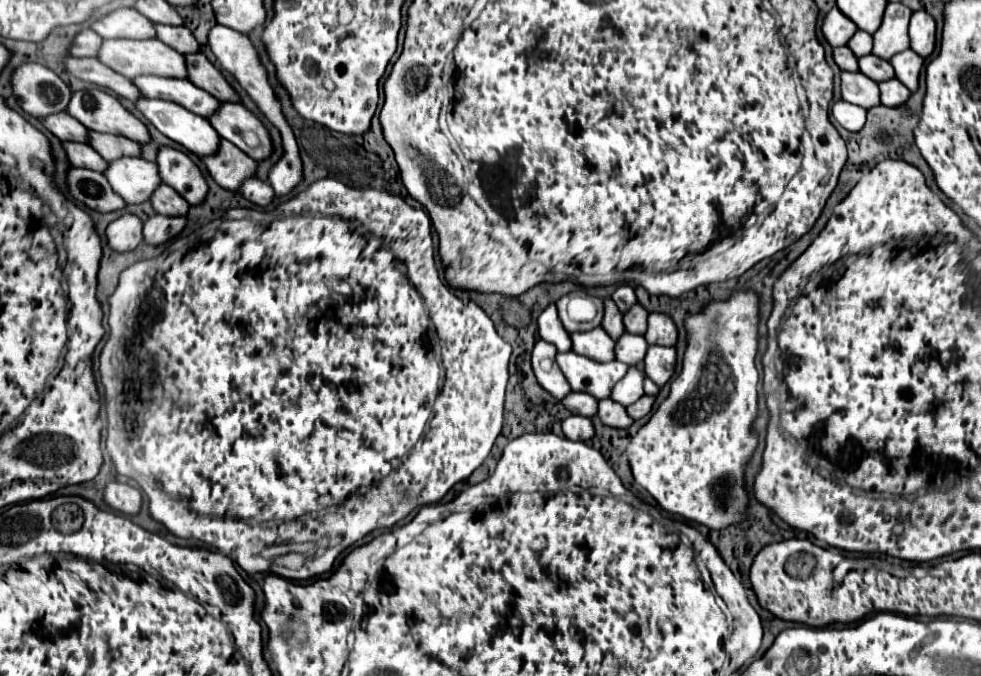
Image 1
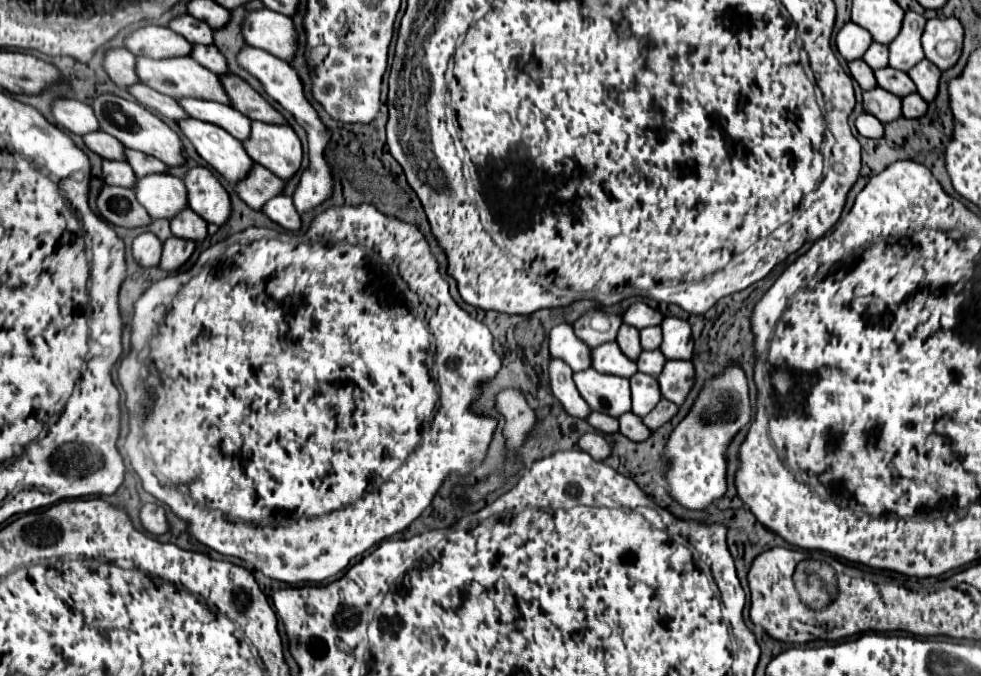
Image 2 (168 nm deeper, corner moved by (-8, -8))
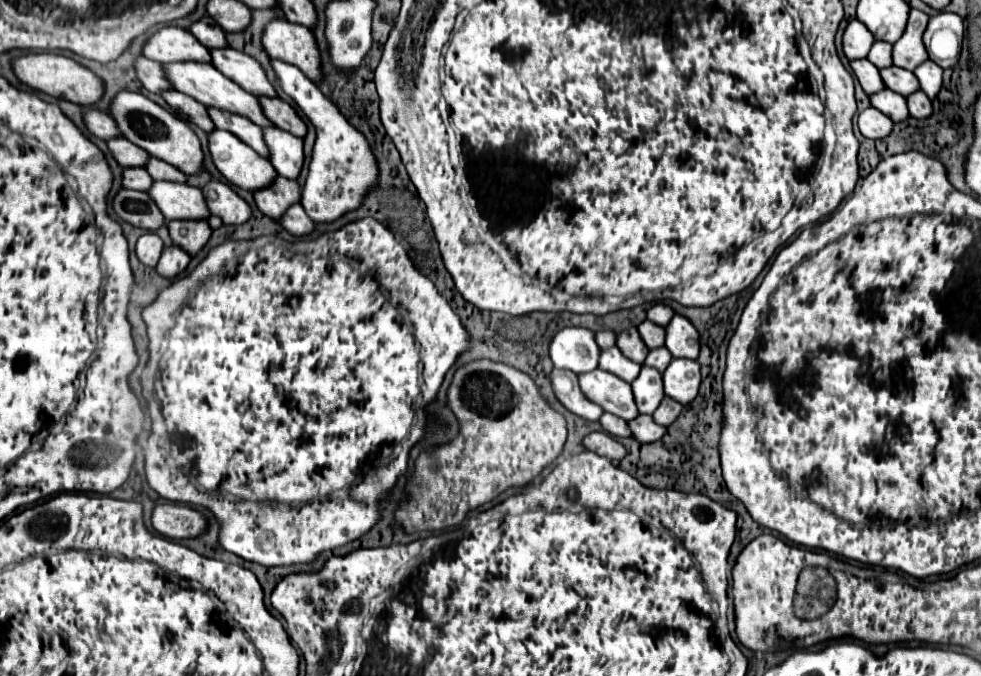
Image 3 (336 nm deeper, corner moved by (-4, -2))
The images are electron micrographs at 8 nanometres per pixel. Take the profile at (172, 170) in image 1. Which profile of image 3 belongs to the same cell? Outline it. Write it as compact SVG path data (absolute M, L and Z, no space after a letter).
M210 181L202 193L206 195L206 203L212 215L218 215L226 225L240 225L252 217L250 205L238 197L226 183Z

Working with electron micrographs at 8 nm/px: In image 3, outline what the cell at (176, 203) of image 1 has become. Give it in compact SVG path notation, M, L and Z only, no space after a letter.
M170 221L168 231L174 245L182 247L192 257L208 243L212 235L208 221Z

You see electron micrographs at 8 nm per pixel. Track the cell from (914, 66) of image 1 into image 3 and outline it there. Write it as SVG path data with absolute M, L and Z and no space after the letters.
M924 61L924 65L920 65L914 75L918 77L920 81L920 89L930 97L934 99L942 87L942 69L934 63L934 61Z

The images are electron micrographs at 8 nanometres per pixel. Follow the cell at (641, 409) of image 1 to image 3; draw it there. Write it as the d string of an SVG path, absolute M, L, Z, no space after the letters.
M664 397L662 403L660 403L660 407L654 411L652 417L654 417L654 421L658 425L668 427L668 425L672 425L678 419L678 413L680 411L682 411L682 405L678 401L672 401L670 397Z

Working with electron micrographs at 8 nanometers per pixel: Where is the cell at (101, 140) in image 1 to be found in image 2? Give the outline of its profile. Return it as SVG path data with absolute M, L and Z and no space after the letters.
M126 149L126 161L128 161L128 165L134 169L134 173L138 177L144 177L144 175L150 175L150 173L164 173L166 171L166 165L162 161L158 161L156 157L150 157L150 155L132 151L132 149Z

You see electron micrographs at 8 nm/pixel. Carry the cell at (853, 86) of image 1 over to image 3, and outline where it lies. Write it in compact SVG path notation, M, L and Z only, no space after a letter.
M884 89L876 95L870 95L870 103L872 107L880 109L882 113L886 113L894 123L898 121L906 121L906 117L910 115L908 113L908 107L906 107L906 99L890 89Z

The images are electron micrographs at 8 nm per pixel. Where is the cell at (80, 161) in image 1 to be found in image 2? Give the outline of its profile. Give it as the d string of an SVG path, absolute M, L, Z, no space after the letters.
M104 159L102 175L108 185L118 185L118 187L132 187L136 181L136 175L126 161L106 161Z

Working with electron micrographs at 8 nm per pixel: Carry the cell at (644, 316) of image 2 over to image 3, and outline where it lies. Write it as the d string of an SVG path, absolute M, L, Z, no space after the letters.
M656 303L656 305L648 311L648 319L650 319L652 323L658 323L660 327L666 327L672 317L674 317L674 311L672 311L668 305L664 305L664 303Z

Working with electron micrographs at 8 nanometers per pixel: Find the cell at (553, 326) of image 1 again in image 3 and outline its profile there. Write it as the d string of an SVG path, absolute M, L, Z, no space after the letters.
M564 327L550 343L550 357L554 367L574 373L594 371L598 367L600 347L594 341L594 333L584 327Z

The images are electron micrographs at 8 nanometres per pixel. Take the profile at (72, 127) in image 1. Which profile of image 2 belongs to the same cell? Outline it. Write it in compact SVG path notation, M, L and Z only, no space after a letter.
M94 131L94 133L88 133L86 137L82 137L86 147L94 153L98 153L102 159L116 159L116 161L124 161L124 147L118 139L110 137L108 133L104 131Z

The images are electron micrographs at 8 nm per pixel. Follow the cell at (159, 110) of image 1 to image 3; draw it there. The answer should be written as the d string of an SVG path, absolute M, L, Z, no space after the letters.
M216 129L208 135L208 143L218 171L240 189L266 189L266 185L278 177L270 161L260 157L232 133Z

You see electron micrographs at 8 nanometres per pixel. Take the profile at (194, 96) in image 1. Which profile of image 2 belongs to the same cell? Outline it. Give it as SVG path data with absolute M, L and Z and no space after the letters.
M176 99L180 107L184 107L184 111L188 113L188 117L212 123L222 127L224 131L228 131L232 137L244 141L250 135L250 119L242 113L238 113L236 109L232 109L230 105L224 103L214 103L214 101L204 101L204 99Z

